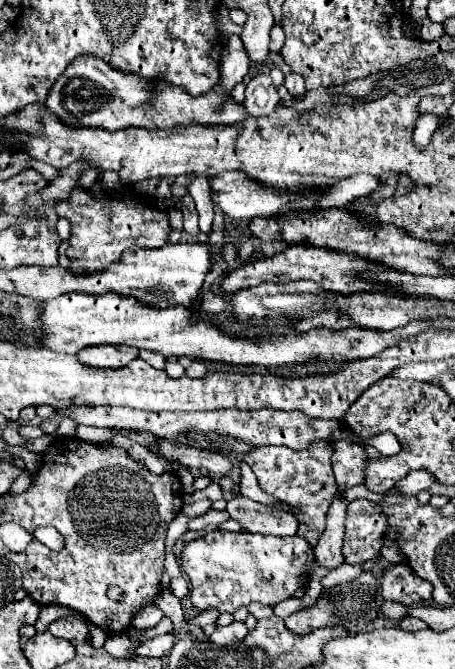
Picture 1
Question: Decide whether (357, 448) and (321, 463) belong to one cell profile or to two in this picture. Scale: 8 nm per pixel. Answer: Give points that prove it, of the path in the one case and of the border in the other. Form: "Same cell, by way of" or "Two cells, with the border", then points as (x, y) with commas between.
Two cells, with the border (332, 444), (332, 474), (335, 476), (335, 483), (340, 492)

